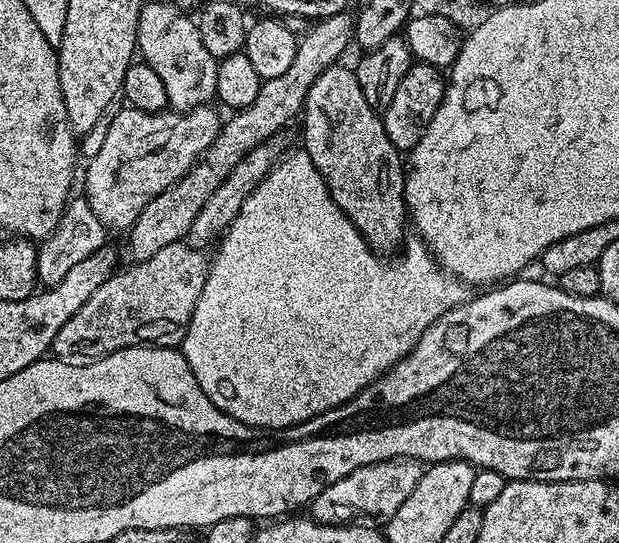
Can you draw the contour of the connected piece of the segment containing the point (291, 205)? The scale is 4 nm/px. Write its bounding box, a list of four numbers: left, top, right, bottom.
[181,149,469,431]

